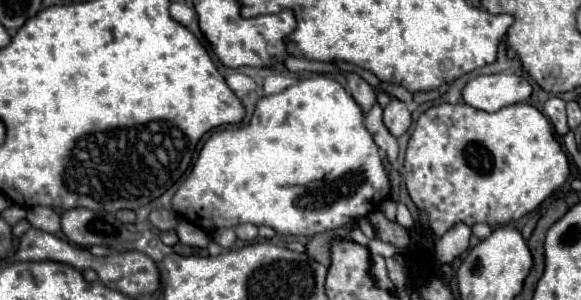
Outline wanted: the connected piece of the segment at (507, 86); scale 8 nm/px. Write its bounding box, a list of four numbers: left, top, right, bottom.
[464,72,532,112]

